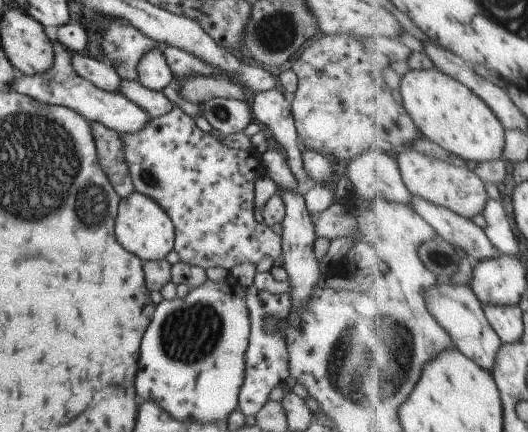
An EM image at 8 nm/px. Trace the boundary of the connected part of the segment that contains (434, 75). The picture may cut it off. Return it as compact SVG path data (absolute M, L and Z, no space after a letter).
M437 66L429 70L403 69L401 96L422 137L466 161L480 164L504 158L506 129L499 116L474 91Z

